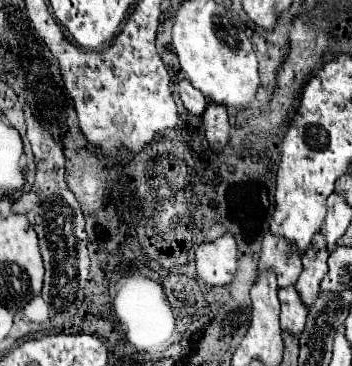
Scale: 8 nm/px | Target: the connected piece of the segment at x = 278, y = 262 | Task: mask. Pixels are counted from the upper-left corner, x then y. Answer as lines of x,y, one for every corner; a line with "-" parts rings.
269,230
263,238
259,268
275,268
279,286
291,286
301,274
301,254
283,236

